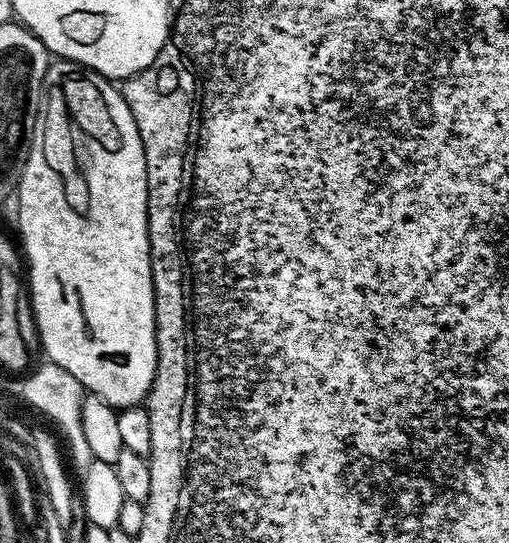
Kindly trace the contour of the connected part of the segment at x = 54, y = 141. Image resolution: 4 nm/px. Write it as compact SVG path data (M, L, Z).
M58 58L58 59L55 59L55 60L54 60L54 61L53 61L53 63L51 63L51 65L50 65L50 67L49 67L49 68L47 68L47 69L46 69L46 73L45 73L45 74L44 74L44 87L43 87L43 89L42 89L42 101L41 101L41 102L40 102L40 106L39 106L39 107L38 107L38 117L37 117L37 118L36 118L36 126L35 126L35 127L34 127L34 139L33 139L33 140L31 140L31 142L30 142L30 153L29 153L29 154L28 154L28 158L27 158L27 159L26 159L26 165L25 165L25 166L24 166L24 170L23 170L23 171L22 171L22 177L21 177L21 178L20 178L20 182L19 182L19 183L18 183L18 191L17 191L17 193L16 193L16 201L17 201L17 200L18 200L18 232L19 232L19 234L20 234L20 235L22 235L22 244L23 244L23 245L22 245L22 244L21 244L21 247L22 247L22 248L23 248L23 249L24 249L24 260L25 260L25 263L26 263L26 264L27 264L27 265L28 265L28 272L29 272L29 268L30 268L30 300L31 300L31 302L32 302L32 303L34 303L34 320L35 320L35 322L36 322L36 323L38 323L38 336L39 336L39 338L40 338L40 339L42 339L42 348L43 348L43 350L44 350L44 351L46 351L46 352L47 352L47 354L48 354L48 355L50 355L50 356L47 356L47 357L48 357L48 360L49 360L49 363L52 363L52 364L55 364L55 365L56 365L56 366L60 366L60 367L61 367L61 368L63 368L63 369L64 369L64 370L68 370L68 374L72 374L72 378L76 378L76 382L80 382L80 383L81 383L81 384L82 384L82 387L83 387L83 389L85 389L85 391L86 391L86 392L87 392L87 393L89 393L89 395L91 395L91 396L98 396L98 397L100 397L100 399L101 399L101 400L103 400L103 401L104 401L104 402L108 402L108 403L109 403L109 404L111 404L111 406L113 406L113 408L115 408L115 410L121 410L121 409L123 409L123 408L132 408L132 407L135 407L135 406L138 406L138 405L141 405L141 404L142 404L142 403L143 403L143 401L145 401L145 400L146 400L146 399L147 399L147 397L149 397L149 394L150 394L150 387L151 387L151 386L152 386L152 382L153 382L153 381L154 381L154 375L155 375L155 374L156 374L156 366L157 366L157 365L158 365L158 361L159 361L159 358L158 358L158 343L157 343L157 342L156 342L156 338L155 338L155 337L154 337L154 279L153 279L153 278L152 278L152 266L151 266L151 265L150 265L150 235L149 235L149 234L148 234L148 218L147 218L147 217L146 217L146 203L147 203L147 202L148 202L148 182L147 182L147 181L146 181L146 155L145 155L145 154L144 154L144 146L143 146L143 145L142 145L142 139L141 139L141 138L140 138L140 130L139 130L139 129L138 129L138 127L137 127L137 126L136 126L136 122L135 122L135 121L134 121L134 119L133 119L133 118L132 118L132 110L131 110L131 109L130 109L130 107L129 107L129 106L128 106L128 102L127 102L127 101L126 101L126 99L125 99L125 98L124 98L124 97L122 97L122 94L121 94L121 91L119 91L119 89L118 89L118 88L117 88L117 87L115 87L115 85L114 85L114 84L113 84L113 83L111 83L111 81L109 81L109 80L107 80L107 79L106 79L106 77L104 77L104 76L101 76L101 74L100 74L100 73L98 73L98 72L94 72L94 71L93 71L93 70L91 70L91 69L90 69L90 68L85 68L85 67L84 67L84 66L83 66L83 65L82 65L82 64L73 64L73 62L71 62L71 60L63 60L63 59L61 59L61 58Z

